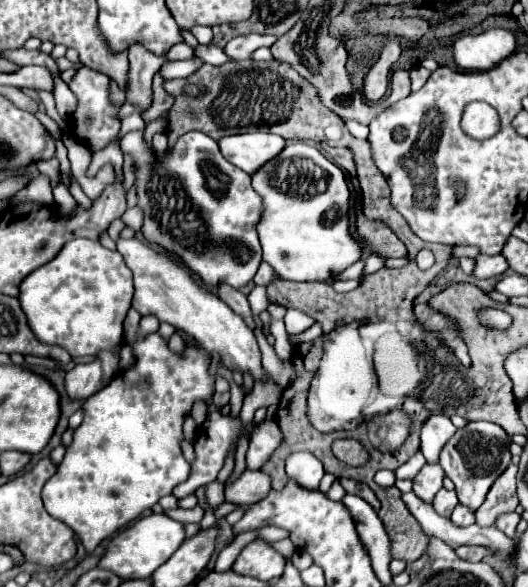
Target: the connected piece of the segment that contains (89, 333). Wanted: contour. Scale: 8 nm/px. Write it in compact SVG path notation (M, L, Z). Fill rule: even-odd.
M75 238L65 244L59 254L43 264L41 268L33 270L21 282L21 306L27 314L31 330L37 334L41 342L59 344L63 346L73 358L79 356L93 356L99 350L111 350L123 342L123 320L131 308L133 298L133 280L131 270L127 270L123 256L117 250L103 248L97 240L91 238Z

